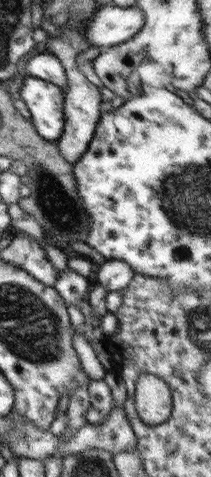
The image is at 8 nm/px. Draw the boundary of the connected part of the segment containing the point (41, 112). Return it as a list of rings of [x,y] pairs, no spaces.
[[[30,76],[24,79],[21,100],[26,103],[31,114],[30,121],[44,140],[57,141],[64,132],[64,95],[64,90],[51,82]]]

